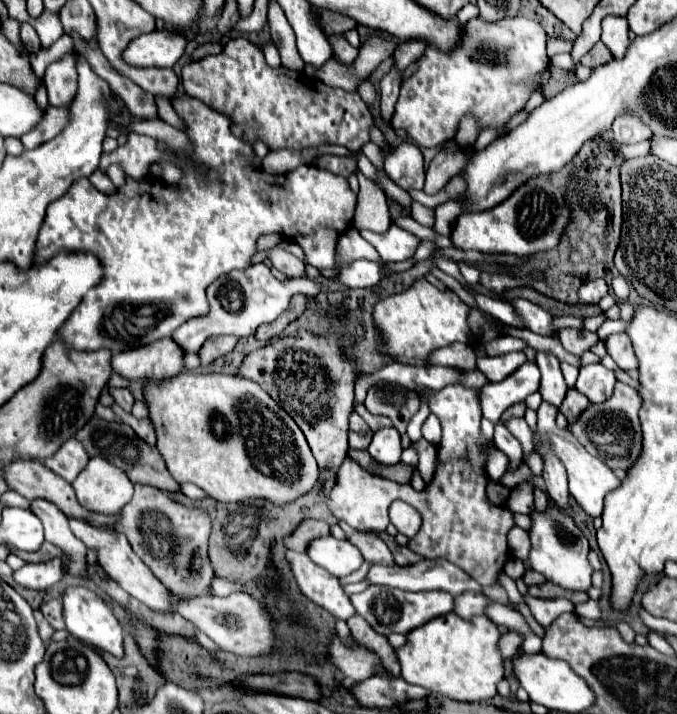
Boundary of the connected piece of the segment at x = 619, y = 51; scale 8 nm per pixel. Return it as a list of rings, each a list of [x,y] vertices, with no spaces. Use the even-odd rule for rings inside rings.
[[[606,16],[602,20],[602,42],[610,48],[614,58],[622,58],[630,44],[628,22],[624,16]]]

